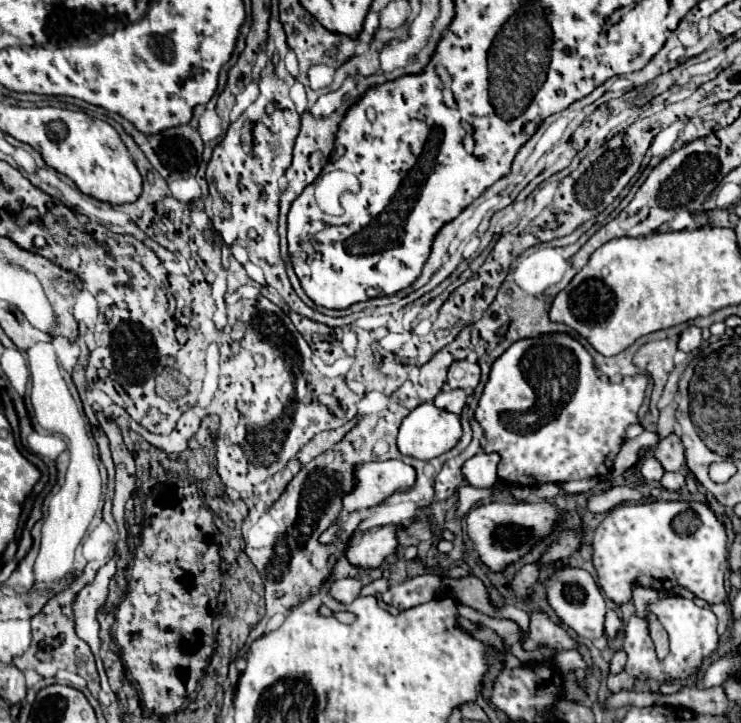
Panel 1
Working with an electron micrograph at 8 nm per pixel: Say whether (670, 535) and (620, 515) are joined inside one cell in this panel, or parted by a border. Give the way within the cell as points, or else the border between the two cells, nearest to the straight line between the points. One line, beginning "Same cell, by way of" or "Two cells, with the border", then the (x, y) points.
Same cell, by way of (629, 513)

